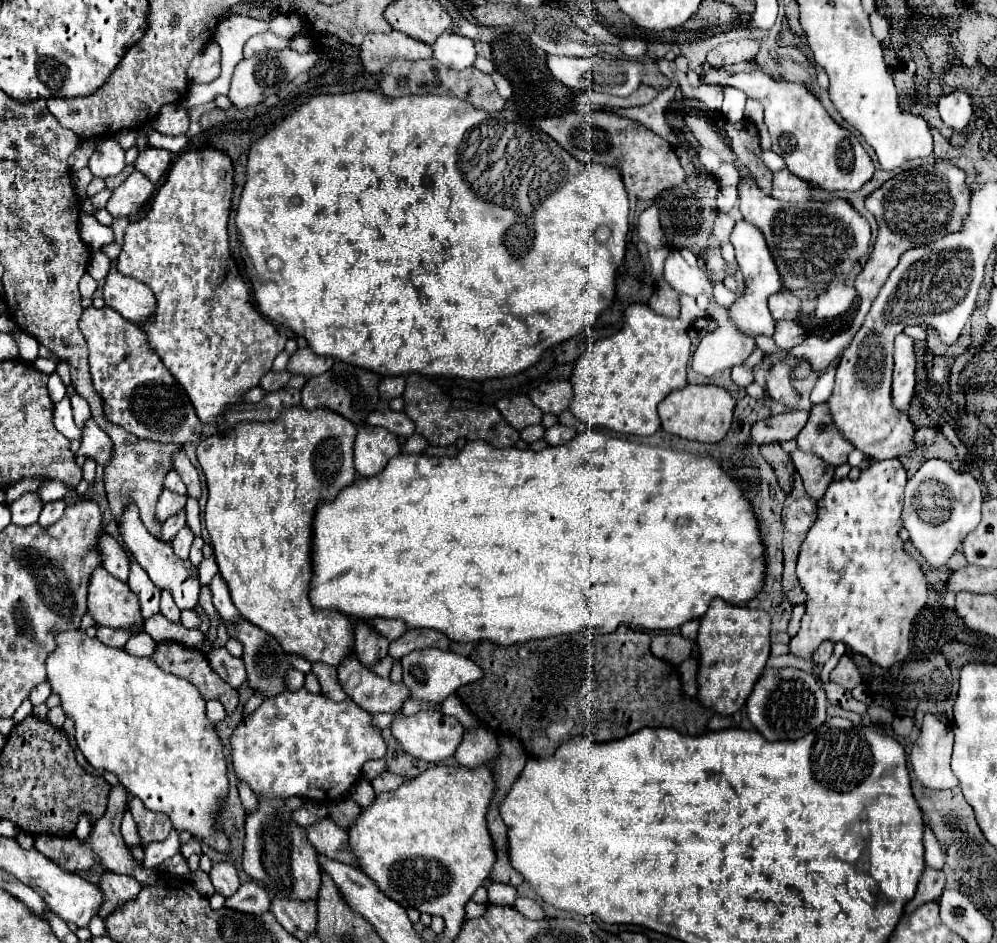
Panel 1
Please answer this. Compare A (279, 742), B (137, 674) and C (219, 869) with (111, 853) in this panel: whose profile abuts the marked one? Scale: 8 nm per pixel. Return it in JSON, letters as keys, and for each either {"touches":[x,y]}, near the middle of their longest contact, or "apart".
{"A":"apart","B":{"touches":[125,789]},"C":"apart"}

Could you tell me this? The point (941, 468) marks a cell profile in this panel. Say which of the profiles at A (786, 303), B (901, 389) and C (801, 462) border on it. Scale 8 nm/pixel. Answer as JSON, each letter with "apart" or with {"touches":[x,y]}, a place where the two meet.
{"A":"apart","B":"apart","C":"apart"}

